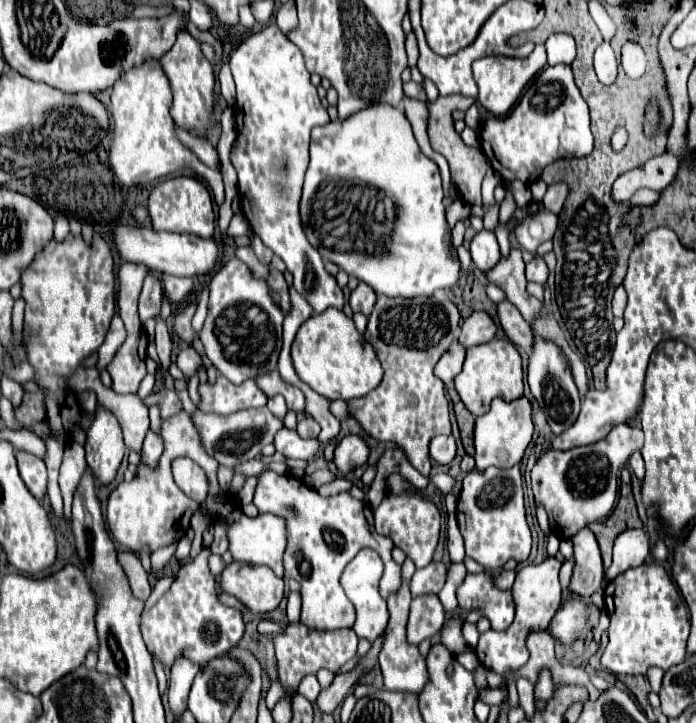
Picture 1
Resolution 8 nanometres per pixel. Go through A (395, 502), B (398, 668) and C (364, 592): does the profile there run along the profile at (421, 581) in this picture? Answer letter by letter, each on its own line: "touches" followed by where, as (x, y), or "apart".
A: touches (426, 565)
B: touches (409, 583)
C: apart

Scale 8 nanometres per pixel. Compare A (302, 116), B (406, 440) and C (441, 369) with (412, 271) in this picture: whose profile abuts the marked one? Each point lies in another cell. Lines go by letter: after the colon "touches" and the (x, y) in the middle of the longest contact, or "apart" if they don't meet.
A: touches (300, 194)
B: touches (419, 295)
C: apart

